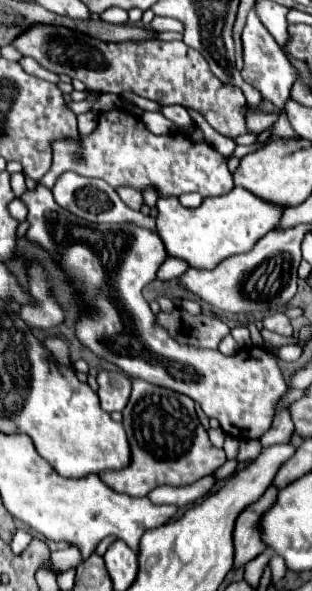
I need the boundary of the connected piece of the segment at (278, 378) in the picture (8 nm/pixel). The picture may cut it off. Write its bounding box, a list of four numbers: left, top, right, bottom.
[21,185,287,439]

